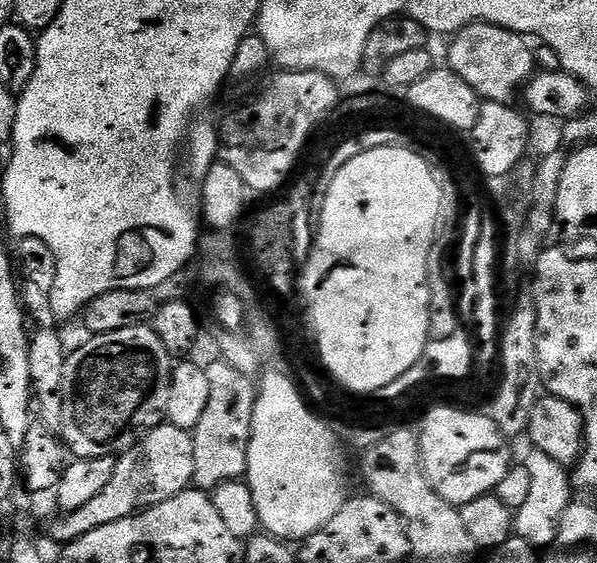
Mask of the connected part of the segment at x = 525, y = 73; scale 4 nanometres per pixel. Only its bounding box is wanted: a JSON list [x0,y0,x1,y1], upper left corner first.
[446,24,535,104]

